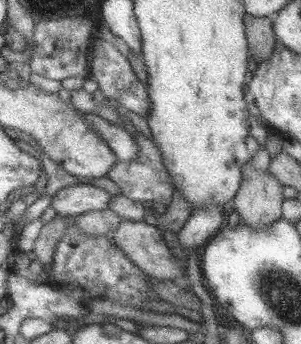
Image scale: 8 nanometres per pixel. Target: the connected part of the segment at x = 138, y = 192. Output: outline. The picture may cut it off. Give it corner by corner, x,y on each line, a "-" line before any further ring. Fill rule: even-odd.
131,129
134,134
139,152
134,159
118,160
117,164
108,172
107,177
115,182
115,185
121,189
122,195
133,201
141,201
146,205
154,201
162,202
166,207
169,207
173,202
176,189
173,184
171,173
167,170
167,166
163,162
163,154
160,148
146,135

